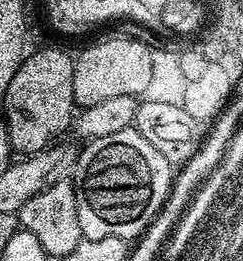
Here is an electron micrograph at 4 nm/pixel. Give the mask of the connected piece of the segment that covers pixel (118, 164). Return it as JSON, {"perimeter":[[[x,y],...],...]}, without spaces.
{"perimeter":[[[127,127],[116,131],[113,135],[104,135],[95,141],[85,142],[81,146],[82,154],[78,157],[78,162],[74,165],[74,174],[72,180],[74,183],[74,206],[76,207],[76,215],[80,219],[80,231],[85,239],[112,239],[119,237],[127,243],[138,239],[150,226],[150,222],[154,220],[158,212],[161,211],[162,205],[165,203],[170,194],[172,184],[172,166],[168,163],[168,159],[164,159],[164,155],[160,155],[160,151],[156,151],[156,147],[152,147],[152,143],[148,143],[148,139],[144,139],[144,135],[140,135],[133,127]]]}

